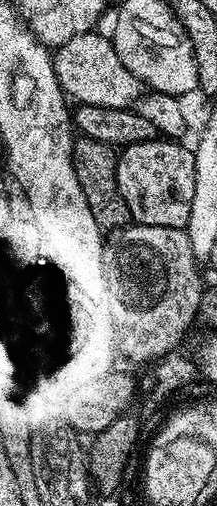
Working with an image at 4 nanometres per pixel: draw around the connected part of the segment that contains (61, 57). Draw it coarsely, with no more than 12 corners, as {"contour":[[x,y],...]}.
{"contour":[[91,30],[57,49],[67,97],[131,107],[142,83]]}

